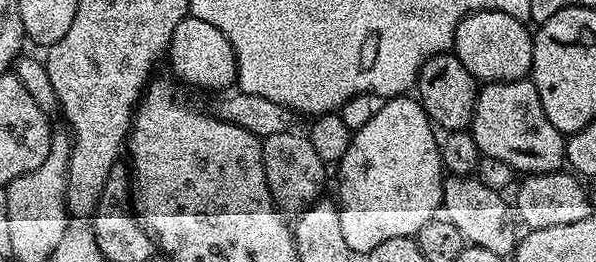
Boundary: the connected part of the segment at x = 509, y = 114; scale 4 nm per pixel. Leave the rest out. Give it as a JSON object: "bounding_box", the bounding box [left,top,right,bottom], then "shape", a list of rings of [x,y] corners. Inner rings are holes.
{"bounding_box":[471,79,566,174],"shape":[[[532,79],[485,84],[477,93],[471,131],[482,156],[507,162],[514,173],[547,174],[558,171],[566,163],[566,137],[551,126]]]}

